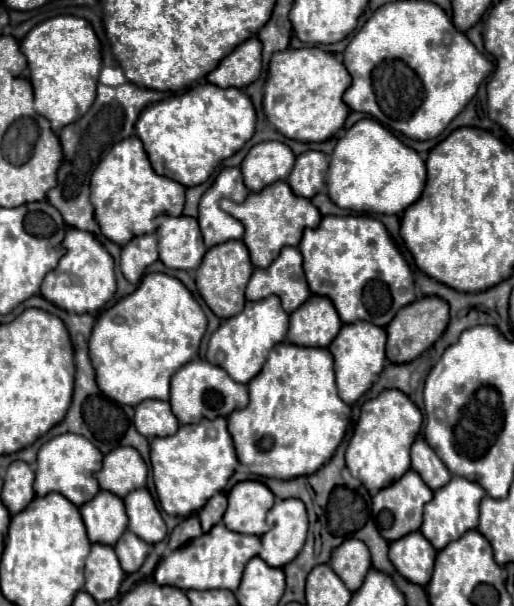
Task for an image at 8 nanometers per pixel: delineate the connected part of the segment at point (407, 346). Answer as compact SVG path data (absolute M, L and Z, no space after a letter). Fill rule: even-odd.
M425 296L421 300L415 300L407 304L407 308L401 308L391 320L387 330L387 358L393 364L405 364L421 356L427 348L435 344L435 340L445 332L449 324L449 304L437 296Z

